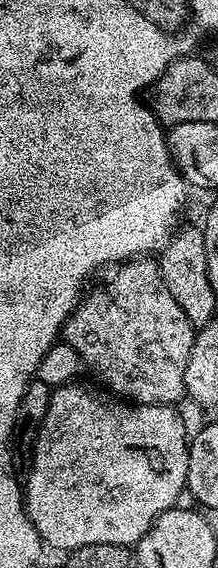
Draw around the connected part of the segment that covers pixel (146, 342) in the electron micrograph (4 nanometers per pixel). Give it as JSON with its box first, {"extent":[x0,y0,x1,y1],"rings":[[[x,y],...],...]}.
{"extent":[62,257,197,405],"rings":[[[137,257],[127,263],[119,264],[119,266],[113,270],[116,272],[114,272],[105,283],[98,284],[93,291],[91,288],[91,290],[81,298],[80,304],[76,306],[72,316],[65,321],[62,339],[63,342],[71,345],[75,352],[78,353],[81,364],[83,364],[87,370],[89,367],[89,369],[101,379],[99,382],[103,384],[109,392],[115,393],[117,396],[123,397],[125,400],[131,401],[136,405],[142,403],[176,405],[179,404],[179,399],[181,398],[183,400],[186,395],[184,389],[186,385],[186,365],[190,361],[190,353],[196,340],[197,328],[193,327],[190,317],[186,317],[186,313],[182,313],[182,305],[178,305],[178,301],[174,301],[174,296],[170,293],[170,289],[167,288],[167,283],[160,272],[159,262],[153,261],[153,263],[151,263],[152,261],[153,260],[148,257]]]}

